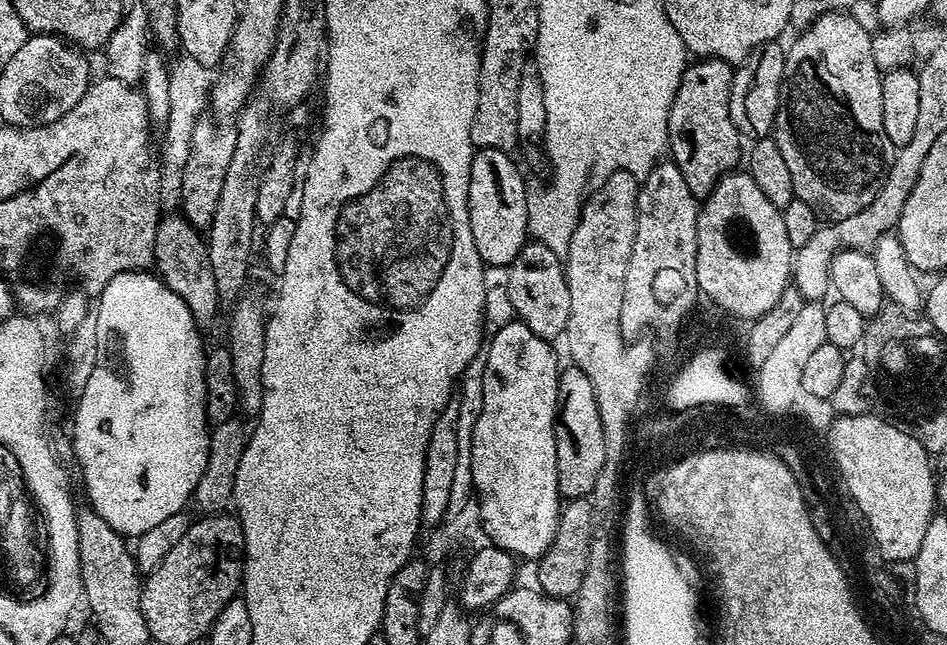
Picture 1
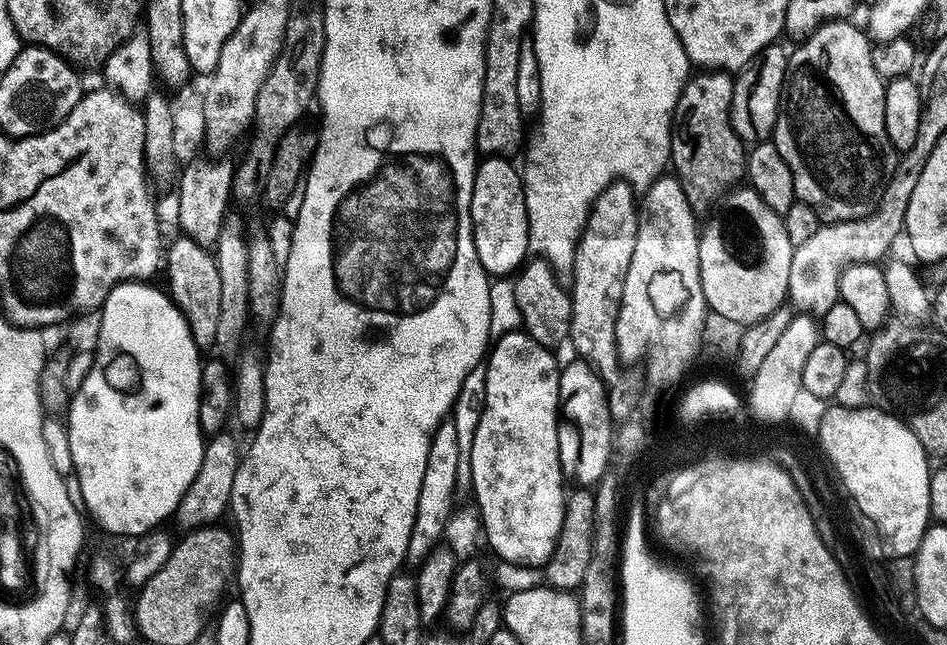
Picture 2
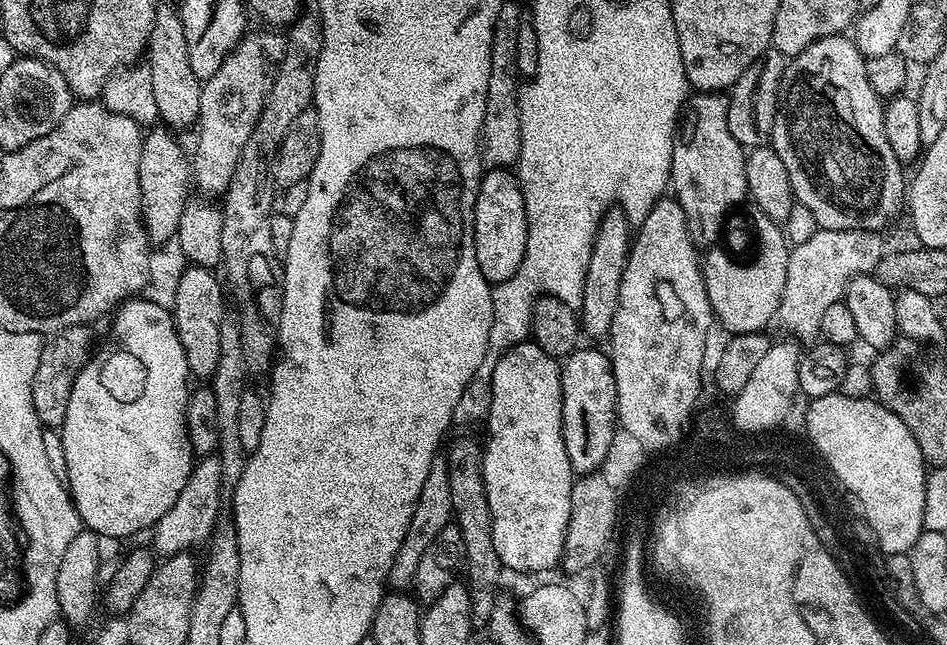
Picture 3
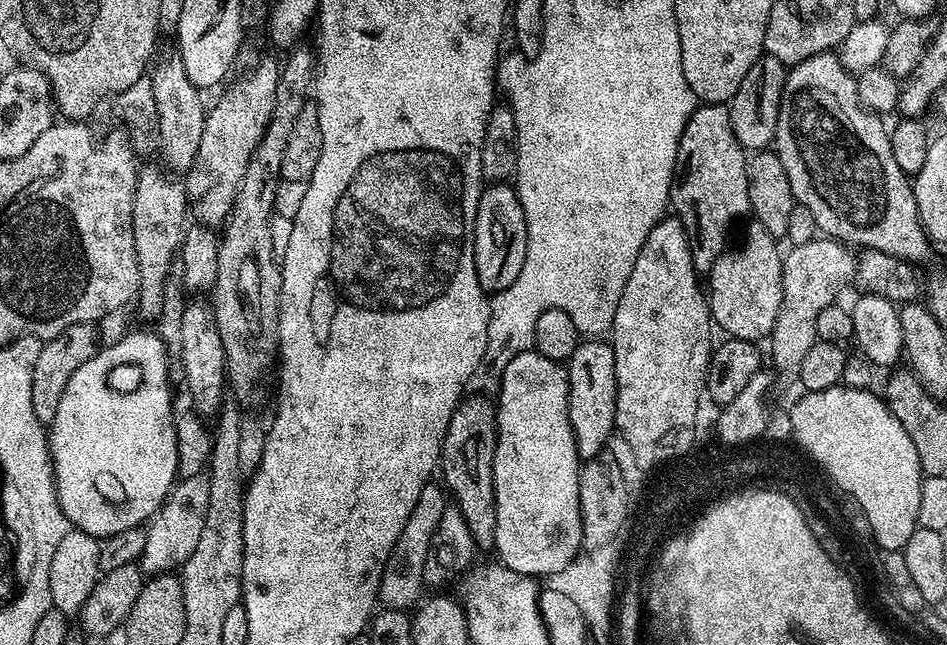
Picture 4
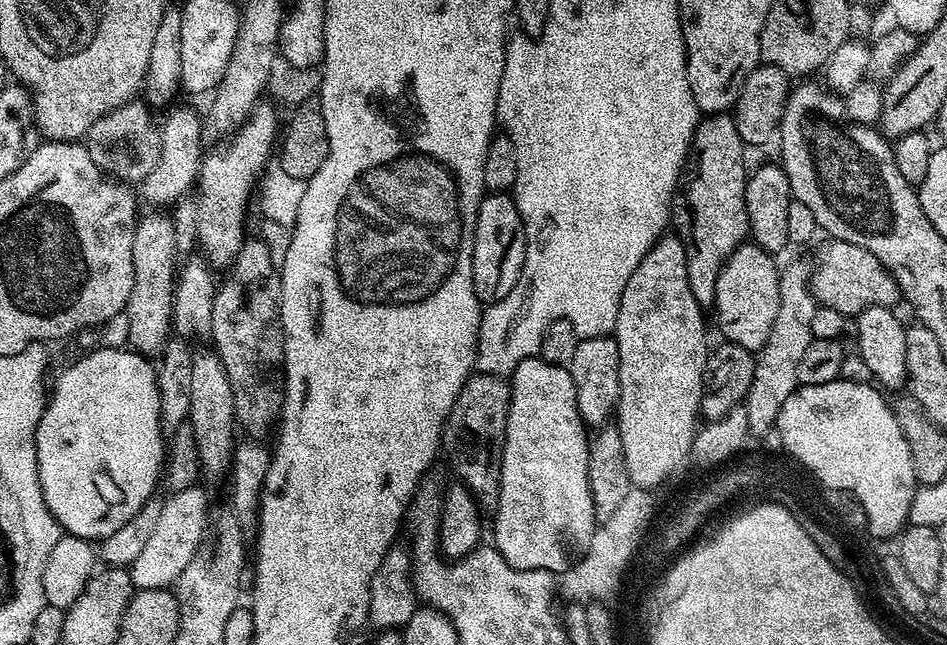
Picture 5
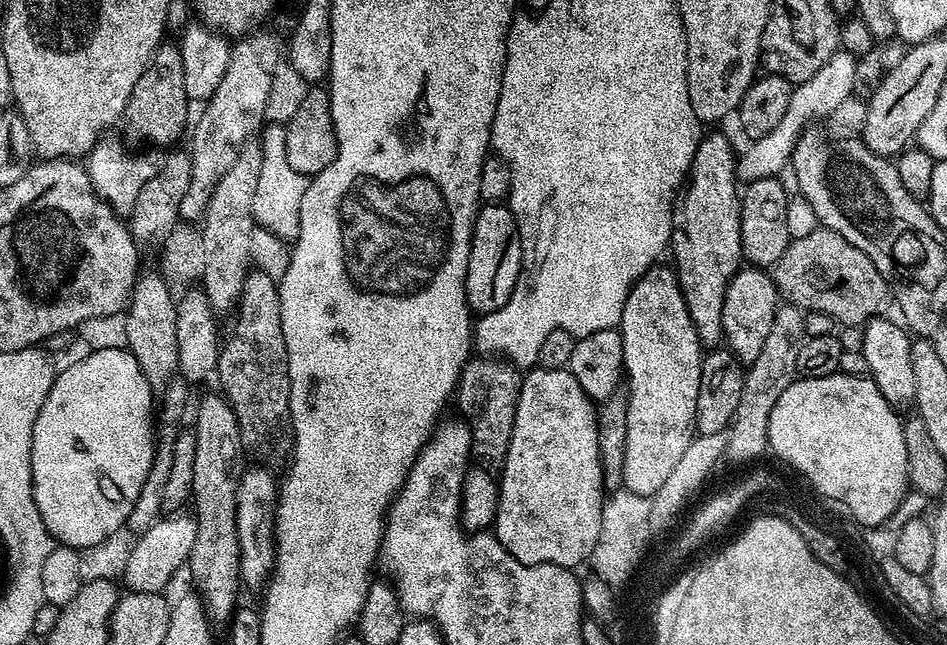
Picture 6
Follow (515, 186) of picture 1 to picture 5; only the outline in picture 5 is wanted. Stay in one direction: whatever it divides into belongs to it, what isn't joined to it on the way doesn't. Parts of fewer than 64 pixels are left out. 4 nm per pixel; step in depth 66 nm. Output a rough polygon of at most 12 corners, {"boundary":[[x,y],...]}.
{"boundary":[[485,195],[472,277],[481,305],[504,300],[524,265],[511,195]]}

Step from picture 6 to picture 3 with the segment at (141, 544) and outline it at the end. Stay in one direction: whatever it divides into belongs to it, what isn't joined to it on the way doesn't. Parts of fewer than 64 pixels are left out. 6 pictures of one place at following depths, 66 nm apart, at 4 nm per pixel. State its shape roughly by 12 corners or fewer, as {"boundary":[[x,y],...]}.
{"boundary":[[197,459],[154,525],[161,557],[196,550],[216,531],[219,459]]}

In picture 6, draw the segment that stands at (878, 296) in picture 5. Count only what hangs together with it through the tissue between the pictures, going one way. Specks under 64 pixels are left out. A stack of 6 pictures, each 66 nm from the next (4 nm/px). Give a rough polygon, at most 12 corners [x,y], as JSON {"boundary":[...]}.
{"boundary":[[842,234],[789,239],[776,291],[863,326],[893,307],[878,266]]}

